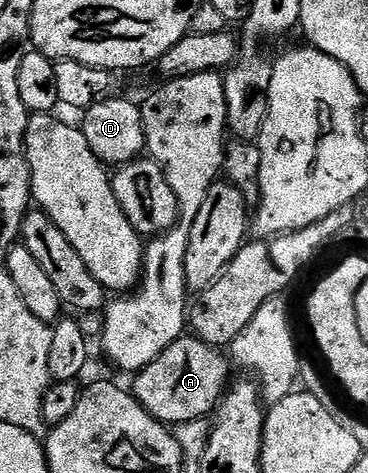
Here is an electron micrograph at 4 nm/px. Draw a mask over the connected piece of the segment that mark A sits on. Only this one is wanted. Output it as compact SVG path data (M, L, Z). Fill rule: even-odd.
M183 337L172 341L172 345L152 361L152 365L133 376L132 394L158 423L177 425L205 420L222 402L228 390L232 379L230 367L231 360L219 348L209 347L197 337Z

